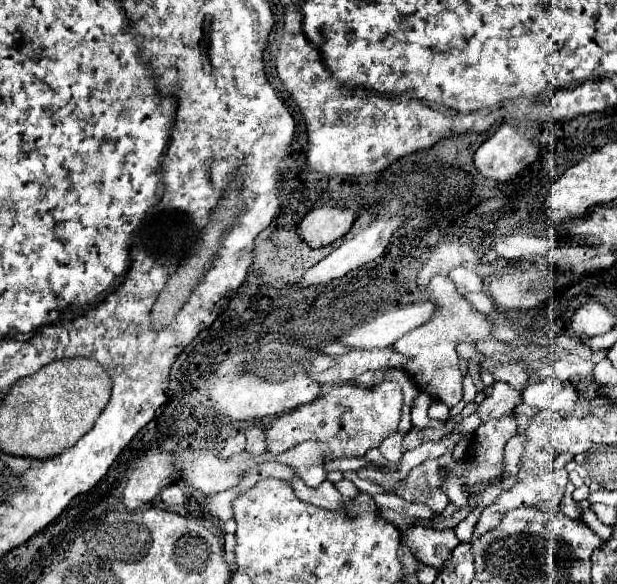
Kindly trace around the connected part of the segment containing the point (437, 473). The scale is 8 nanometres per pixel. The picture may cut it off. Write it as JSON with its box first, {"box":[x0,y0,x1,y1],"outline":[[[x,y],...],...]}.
{"box":[359,454,457,514],"outline":[[[449,454],[435,460],[425,460],[423,464],[415,466],[409,472],[401,488],[399,488],[399,482],[389,482],[381,476],[381,472],[375,472],[375,470],[361,470],[359,476],[381,484],[385,490],[395,492],[407,502],[423,502],[429,508],[433,508],[435,514],[441,514],[443,508],[449,504],[449,498],[443,492],[443,484],[447,482],[455,466],[457,462]]]}

